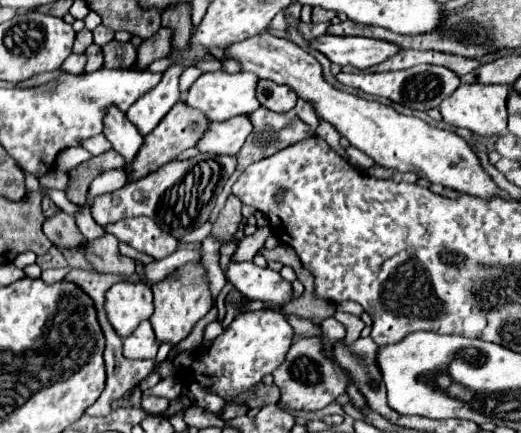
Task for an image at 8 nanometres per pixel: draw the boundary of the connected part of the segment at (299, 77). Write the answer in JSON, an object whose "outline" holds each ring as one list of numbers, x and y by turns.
{"outline":[[264,31,260,35,234,43,232,47,226,47,224,53,228,59,238,61,242,71,250,71,260,79,270,79,274,83,292,87,300,99,312,105,320,119,328,121,342,137,350,141,352,147,358,147,360,151,370,155,378,165,398,171,412,171,418,177,430,179,432,183,440,183,448,189,484,199,500,195,500,189,492,183,492,179,488,179,488,173,480,167,478,157,462,137,452,131,432,127,418,117,402,115,378,101,368,101,336,89,322,77,320,63,290,39,280,39]]}

